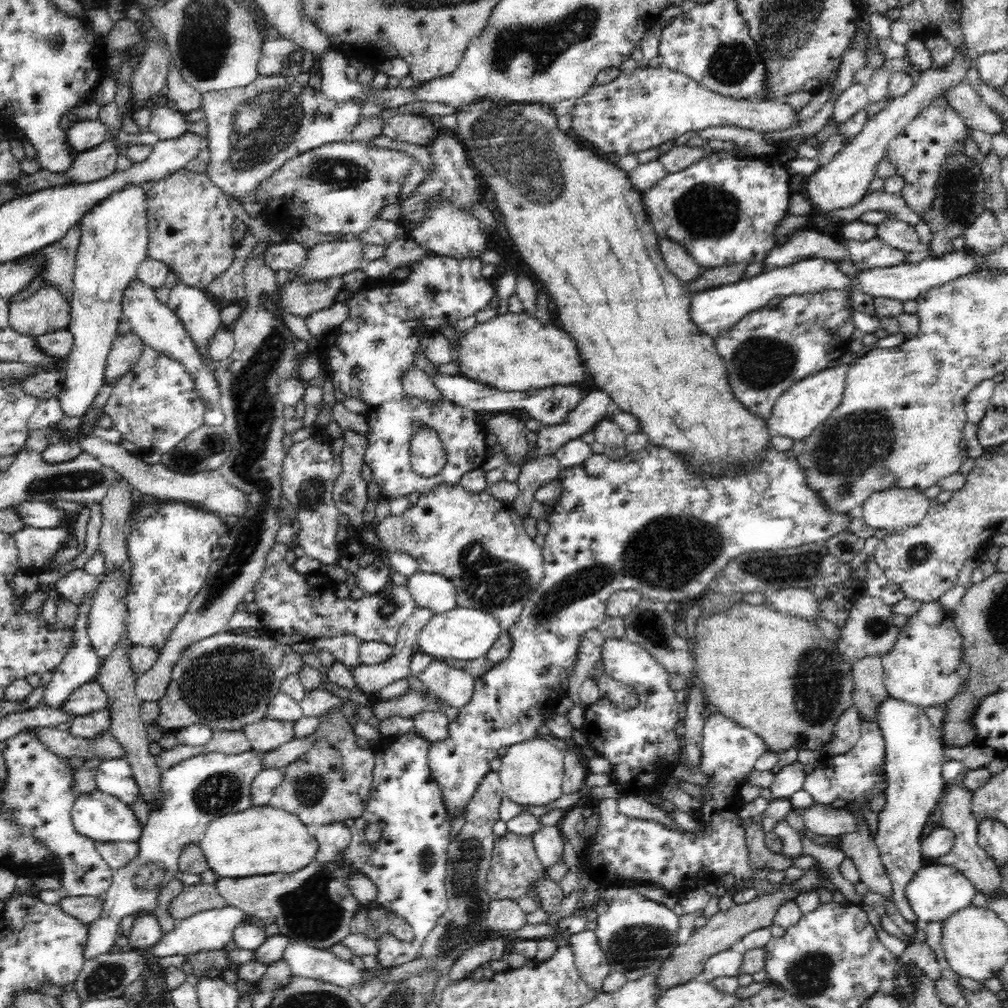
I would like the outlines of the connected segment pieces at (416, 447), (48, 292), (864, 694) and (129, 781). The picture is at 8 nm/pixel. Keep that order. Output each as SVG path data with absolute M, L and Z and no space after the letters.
M433 427L415 428L411 436L411 465L420 476L434 476L447 459L444 444Z
M45 283L28 299L9 304L9 323L24 336L37 337L66 329L71 322L72 306L63 294Z
M868 656L852 667L854 680L853 703L861 720L875 720L880 703L888 698L883 682L884 667L881 656Z
M106 759L95 772L97 790L124 801L129 807L139 800L139 787L134 773L124 759Z

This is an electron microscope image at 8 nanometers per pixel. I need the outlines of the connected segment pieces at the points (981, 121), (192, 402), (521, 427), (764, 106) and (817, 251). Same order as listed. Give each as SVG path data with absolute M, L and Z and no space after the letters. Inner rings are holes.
M966 81L950 86L940 94L940 97L948 99L948 105L960 114L968 128L991 135L1004 132L1004 119L998 117L998 113L992 110Z
M144 345L136 364L115 382L111 395L103 406L103 412L112 418L112 427L120 432L122 439L133 442L141 453L161 456L171 452L190 432L204 425L204 417L209 414L186 367L148 345Z
M510 412L496 413L483 423L490 433L496 434L499 444L504 449L506 462L516 468L522 468L522 460L530 450L525 423Z
M666 66L637 68L634 72L621 72L618 78L604 86L589 88L584 96L576 99L570 114L573 115L572 132L570 134L588 142L588 146L600 152L617 152L619 156L638 153L648 148L659 147L667 140L676 139L686 132L697 132L711 126L738 126L756 132L776 132L792 128L796 124L796 116L800 111L792 109L783 100L758 101L722 96L704 88L699 82L692 80L681 72L674 72Z
M812 226L795 231L787 242L772 248L768 256L764 258L764 270L818 257L834 262L849 260L846 240L839 242L835 235L824 233Z

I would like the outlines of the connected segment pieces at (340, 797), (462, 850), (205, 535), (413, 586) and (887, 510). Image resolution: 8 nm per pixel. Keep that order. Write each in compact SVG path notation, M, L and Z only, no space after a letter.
M328 712L330 716L322 714L322 724L312 734L313 744L308 752L304 752L298 760L293 760L284 767L284 781L276 788L269 805L299 816L306 826L316 824L323 827L324 824L344 822L347 818L362 816L373 784L373 768L375 758L372 752L362 752L362 747L356 744L356 734L346 724L346 714L342 712Z
M488 771L466 806L465 823L456 839L449 844L448 869L445 887L448 904L444 914L436 921L435 928L424 939L422 951L417 958L430 958L447 954L451 958L460 956L465 950L480 944L492 936L487 928L487 912L490 897L486 892L487 874L496 838L493 826L500 820L498 808L503 798L503 787L499 772Z
M166 501L158 502L158 508L154 515L145 517L139 521L136 521L132 526L129 523L126 524L126 534L127 534L127 548L129 554L129 562L131 563L128 590L127 590L127 625L125 626L125 632L127 632L127 637L132 641L135 646L147 647L155 649L160 652L162 648L166 645L168 636L170 632L176 626L176 623L186 614L188 606L190 606L191 600L200 592L200 588L204 586L208 572L210 572L210 565L213 561L212 550L218 546L218 539L224 534L229 532L231 526L222 521L220 515L214 514L213 512L205 511L204 509L199 509L198 507L190 506L189 504L182 503L180 501Z
M419 570L409 576L407 587L417 607L429 608L435 614L457 607L455 584L446 576Z
M888 488L873 492L862 507L868 526L894 531L920 524L931 506L923 491Z

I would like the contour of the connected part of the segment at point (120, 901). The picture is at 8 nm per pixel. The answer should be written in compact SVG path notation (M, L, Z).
M254 749L240 754L208 753L203 750L198 756L186 758L186 760L182 760L178 764L170 766L170 768L162 768L160 772L161 804L153 806L148 814L148 822L143 827L141 837L137 842L140 852L137 853L136 858L132 862L124 864L122 868L112 872L112 884L110 884L110 888L104 894L102 914L100 914L98 920L94 920L93 924L89 925L87 943L83 950L85 960L117 949L115 944L120 936L121 922L124 920L124 916L134 912L134 910L128 908L128 888L134 888L136 892L142 889L156 890L171 881L179 870L178 859L180 851L187 844L199 846L200 839L203 838L206 826L211 820L252 807L251 785L256 774L262 769L262 755Z

